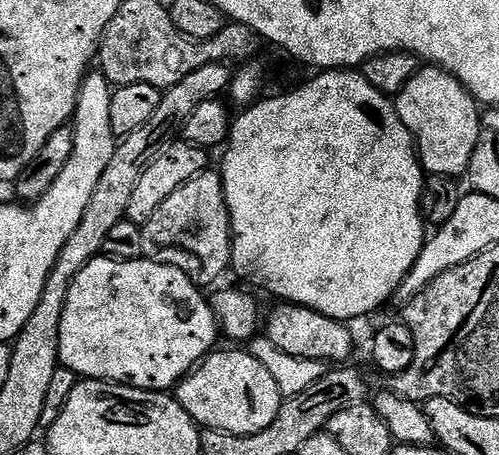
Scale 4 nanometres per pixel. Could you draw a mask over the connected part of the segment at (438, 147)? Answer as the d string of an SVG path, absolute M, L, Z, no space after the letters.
M428 64L405 83L393 104L401 123L415 138L419 163L433 177L459 179L471 165L473 151L479 142L481 106L453 73L446 73L438 65Z

